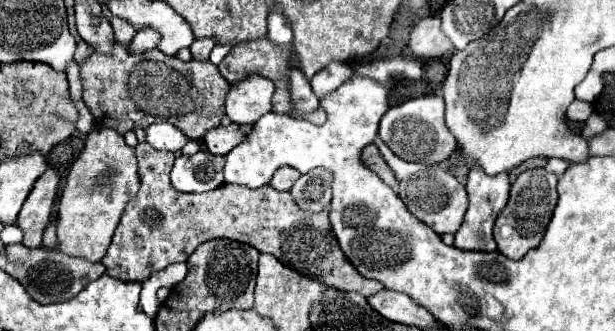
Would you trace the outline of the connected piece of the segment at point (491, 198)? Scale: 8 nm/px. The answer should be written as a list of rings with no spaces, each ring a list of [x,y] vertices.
[[[471,167],[467,178],[467,195],[469,195],[469,209],[465,213],[465,221],[461,229],[455,233],[455,247],[463,251],[497,251],[497,243],[493,239],[493,225],[501,209],[507,205],[509,199],[509,177],[507,173],[489,177],[481,169]]]

